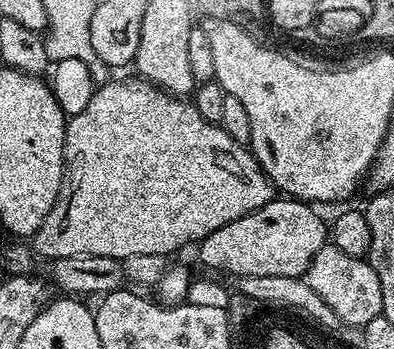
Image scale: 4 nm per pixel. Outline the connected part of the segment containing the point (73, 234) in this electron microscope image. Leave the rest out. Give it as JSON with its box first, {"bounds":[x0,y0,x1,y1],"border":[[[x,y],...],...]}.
{"bounds":[29,78,276,262],"border":[[[111,78],[106,84],[98,85],[93,98],[89,98],[89,106],[85,106],[85,110],[81,110],[81,114],[68,119],[65,146],[63,147],[61,190],[57,194],[57,202],[53,202],[53,210],[49,210],[45,222],[41,222],[41,226],[29,240],[36,257],[43,260],[56,260],[70,256],[101,254],[105,258],[113,258],[120,262],[133,258],[137,254],[157,254],[167,258],[170,257],[170,252],[185,247],[190,240],[192,242],[201,241],[209,234],[213,234],[213,230],[221,230],[221,226],[225,226],[276,199],[275,185],[263,173],[248,145],[238,144],[236,140],[229,138],[229,134],[220,125],[205,122],[205,118],[201,118],[201,114],[197,114],[194,103],[173,96],[171,93],[163,91],[162,88],[150,84],[147,80],[134,79],[115,80],[115,78]]]}

